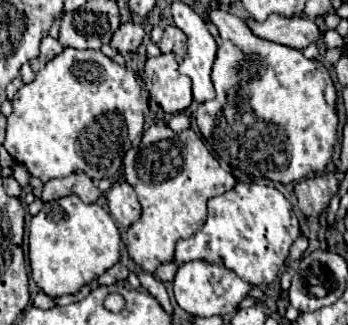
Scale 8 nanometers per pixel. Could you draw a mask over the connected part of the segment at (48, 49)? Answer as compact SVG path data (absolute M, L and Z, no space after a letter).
M46 36L42 39L40 44L40 53L46 58L46 60L52 60L56 55L60 54L64 49L64 46L51 36Z

